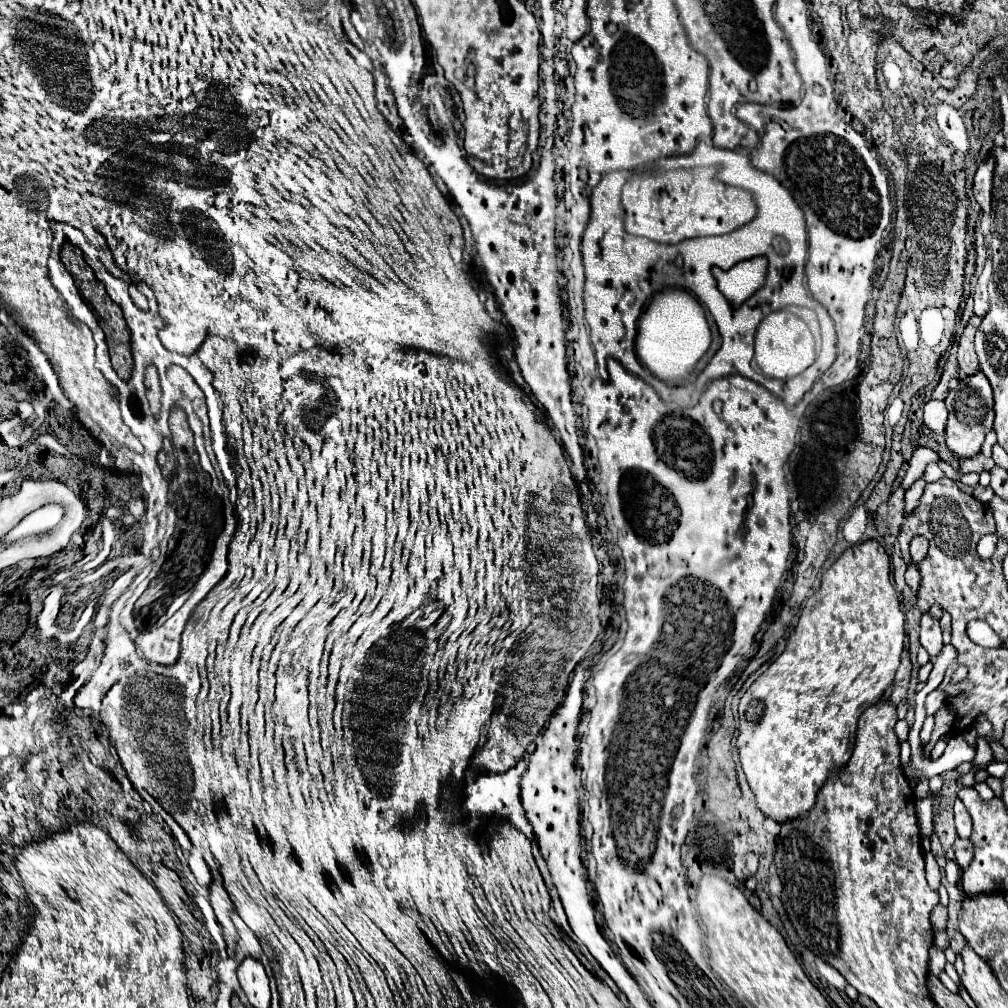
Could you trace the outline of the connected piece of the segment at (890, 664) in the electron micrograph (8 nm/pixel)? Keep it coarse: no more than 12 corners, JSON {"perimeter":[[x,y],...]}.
{"perimeter":[[848,548],[740,698],[764,816],[804,818],[892,684],[904,614]]}

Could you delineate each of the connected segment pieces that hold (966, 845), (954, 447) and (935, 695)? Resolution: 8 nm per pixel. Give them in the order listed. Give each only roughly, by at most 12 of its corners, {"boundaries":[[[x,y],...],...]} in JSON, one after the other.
{"boundaries":[[[966,838],[952,844],[956,862],[966,868],[972,862],[974,848]],[[982,372],[946,400],[946,444],[958,460],[980,452],[994,424]],[[934,690],[926,698],[926,712],[934,716],[946,706],[946,694]]]}

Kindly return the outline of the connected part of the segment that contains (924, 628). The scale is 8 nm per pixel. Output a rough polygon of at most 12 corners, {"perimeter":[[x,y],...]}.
{"perimeter":[[928,612],[920,620],[920,644],[928,654],[942,650],[940,624]]}

